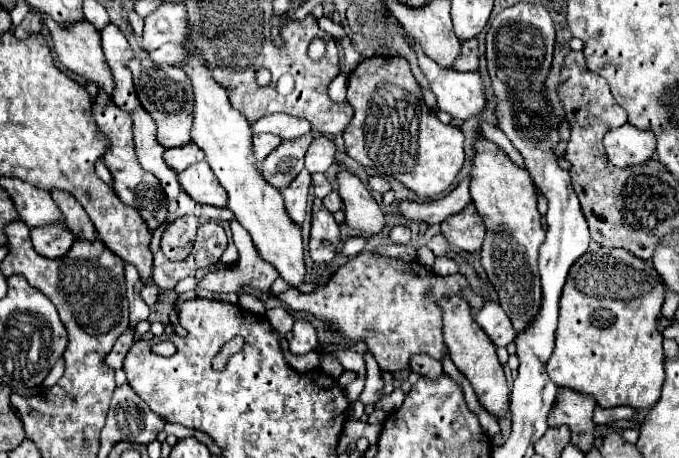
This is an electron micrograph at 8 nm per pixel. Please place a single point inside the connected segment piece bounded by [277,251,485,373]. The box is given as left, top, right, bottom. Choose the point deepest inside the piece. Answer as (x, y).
(378, 300)

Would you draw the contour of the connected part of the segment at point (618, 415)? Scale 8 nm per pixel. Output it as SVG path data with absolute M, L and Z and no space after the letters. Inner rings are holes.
M597 407L593 411L593 421L597 425L605 425L605 423L611 423L611 421L619 421L619 419L631 419L635 415L635 409L631 407L613 407L613 409L603 409L603 407Z

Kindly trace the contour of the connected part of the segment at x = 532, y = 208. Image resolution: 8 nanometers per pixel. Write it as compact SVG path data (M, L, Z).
M481 133L473 141L473 151L469 191L487 229L481 247L481 265L487 271L487 277L499 295L499 303L507 311L515 331L523 331L537 315L541 303L537 251L545 239L545 231L541 227L541 215L535 203L537 193L529 173L513 163L499 145Z

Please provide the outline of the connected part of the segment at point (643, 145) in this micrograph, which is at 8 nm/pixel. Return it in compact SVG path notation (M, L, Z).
M625 123L621 127L609 129L603 145L607 149L607 157L617 167L631 167L649 161L655 153L655 135L653 131L633 127Z

